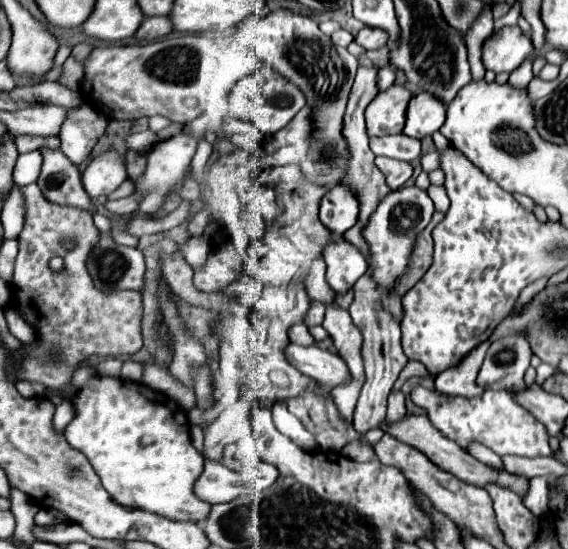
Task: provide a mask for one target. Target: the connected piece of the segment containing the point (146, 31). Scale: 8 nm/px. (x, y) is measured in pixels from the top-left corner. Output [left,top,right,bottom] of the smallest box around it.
[136,16,172,40]

